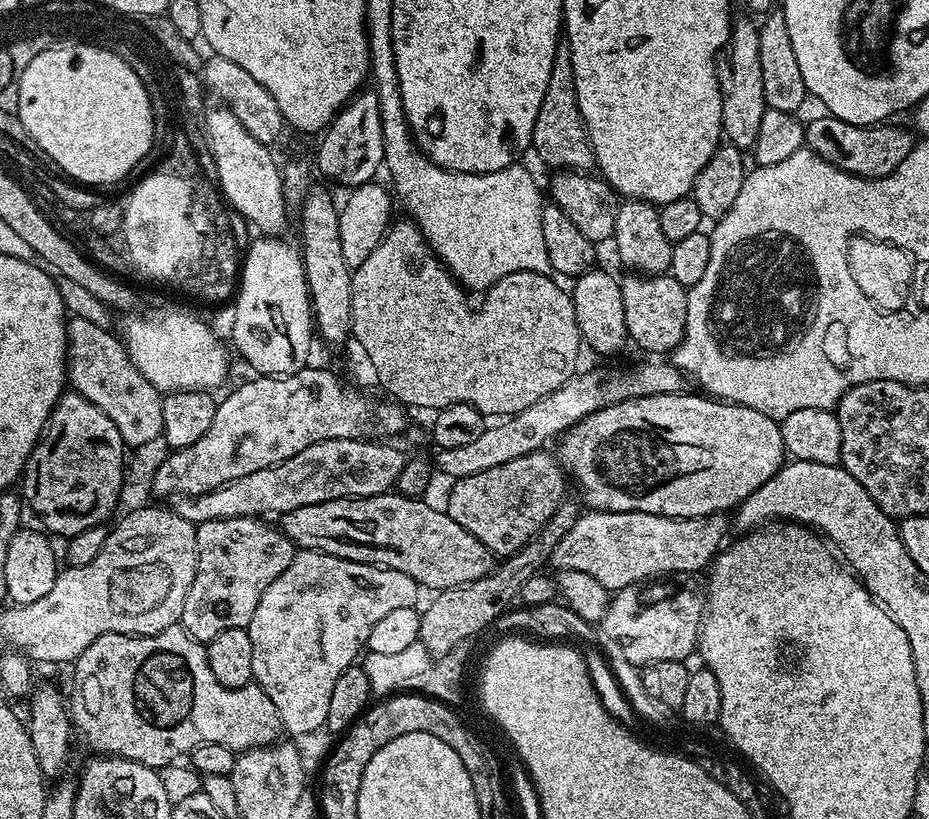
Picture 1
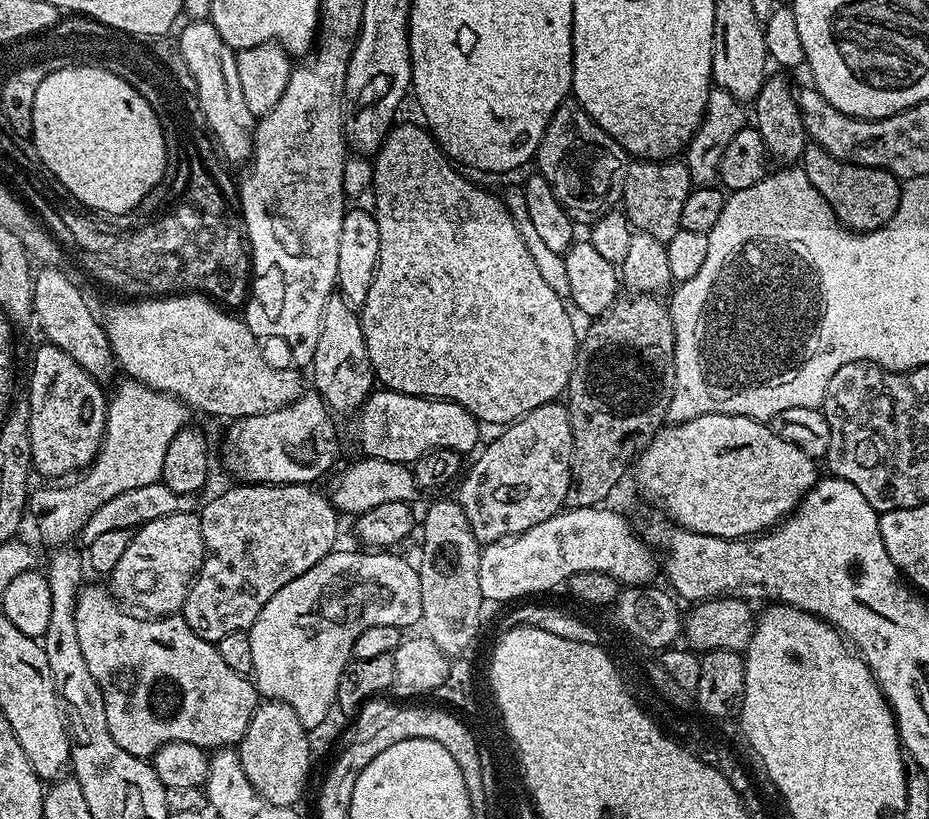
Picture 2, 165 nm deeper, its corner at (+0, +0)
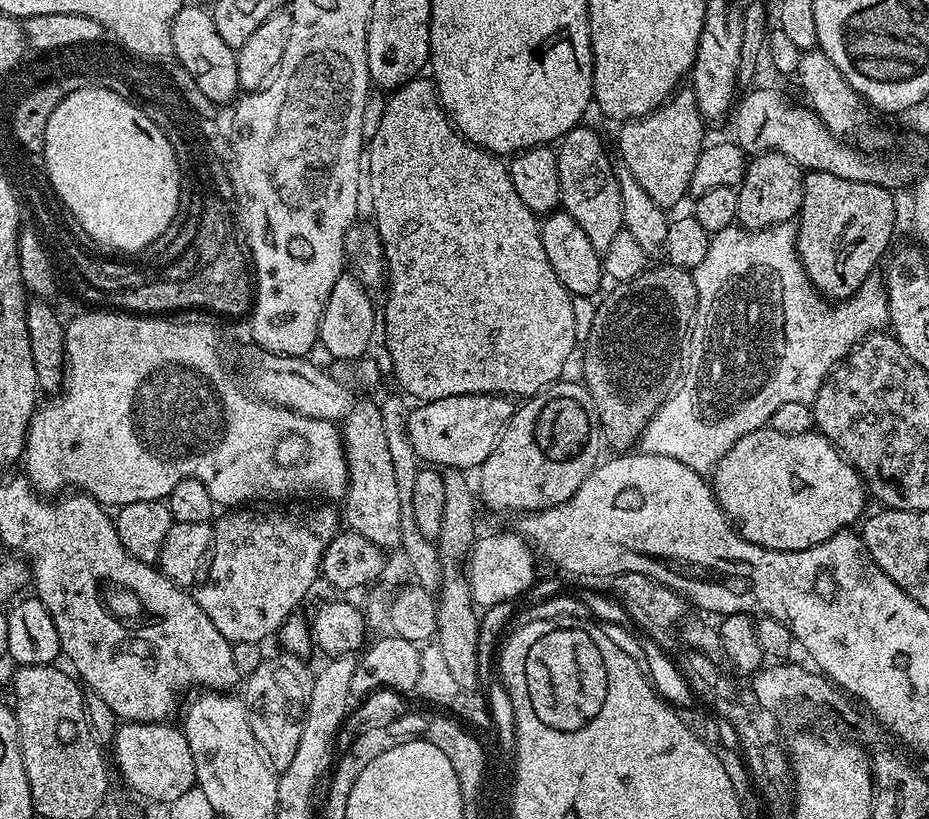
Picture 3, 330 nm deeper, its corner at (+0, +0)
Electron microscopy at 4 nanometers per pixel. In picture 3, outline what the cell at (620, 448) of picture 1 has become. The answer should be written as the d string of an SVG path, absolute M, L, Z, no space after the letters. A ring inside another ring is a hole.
M765 426L747 432L717 461L710 483L712 493L720 503L721 513L731 521L741 538L775 552L797 552L826 542L836 532L843 532L852 526L856 519L857 523L865 511L866 489L863 480L853 464L848 463L818 430L784 434Z

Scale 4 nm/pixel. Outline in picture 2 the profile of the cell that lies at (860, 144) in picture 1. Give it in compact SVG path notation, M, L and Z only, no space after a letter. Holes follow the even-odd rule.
M809 143L804 149L802 167L806 178L810 178L814 190L818 190L822 198L826 198L826 202L845 228L850 228L853 232L873 232L886 226L886 222L894 218L898 210L902 184L885 168L858 166L839 160L829 154L826 149L813 143Z

